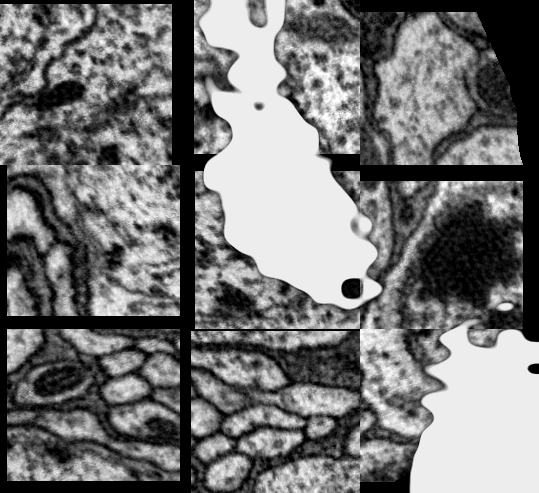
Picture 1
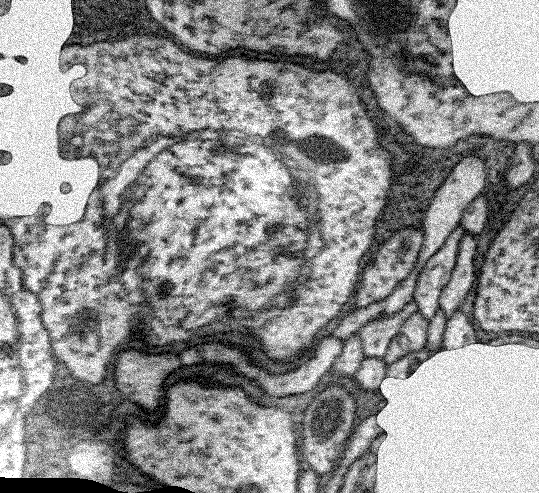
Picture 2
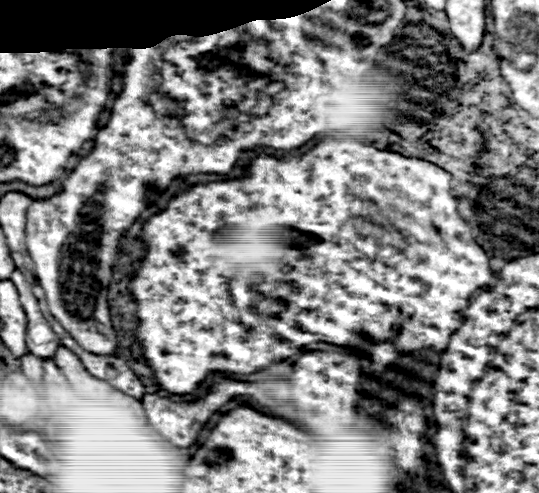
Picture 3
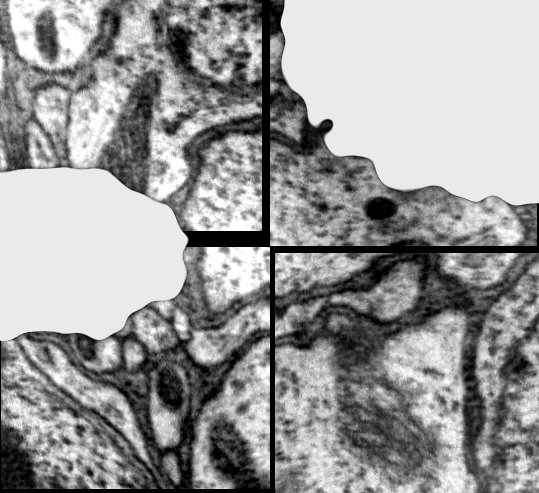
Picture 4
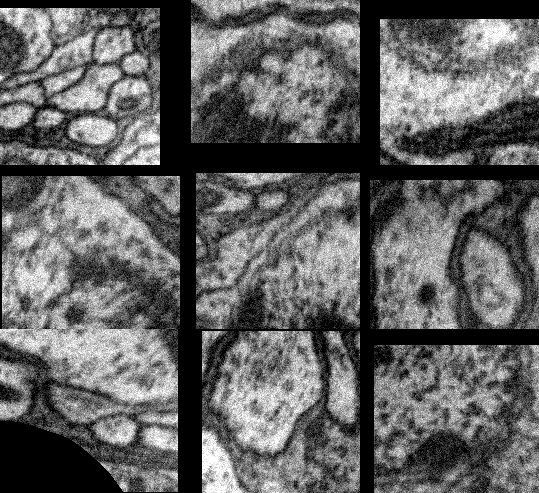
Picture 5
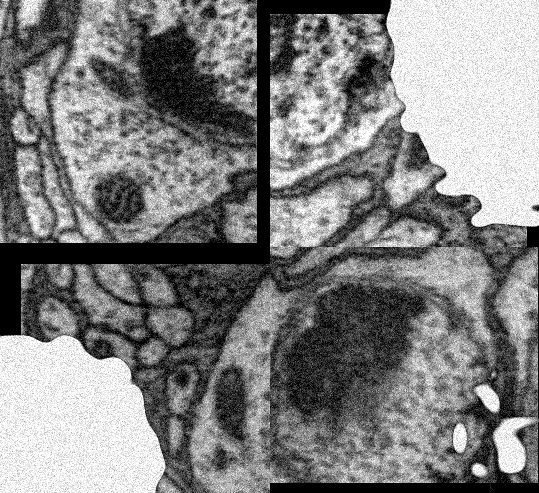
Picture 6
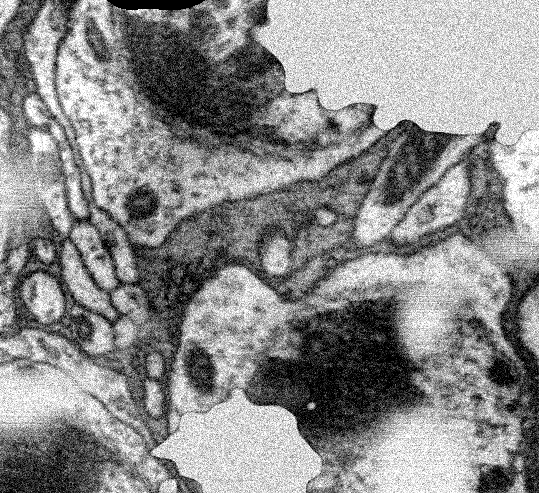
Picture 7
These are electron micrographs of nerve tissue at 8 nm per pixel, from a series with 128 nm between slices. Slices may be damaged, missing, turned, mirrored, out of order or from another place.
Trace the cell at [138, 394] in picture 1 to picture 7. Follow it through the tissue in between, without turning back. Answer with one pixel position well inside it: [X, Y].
[126, 332]

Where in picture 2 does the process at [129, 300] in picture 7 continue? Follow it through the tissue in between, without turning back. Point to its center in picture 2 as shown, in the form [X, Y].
[345, 366]

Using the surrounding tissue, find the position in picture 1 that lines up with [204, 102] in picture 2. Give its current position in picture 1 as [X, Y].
[341, 123]

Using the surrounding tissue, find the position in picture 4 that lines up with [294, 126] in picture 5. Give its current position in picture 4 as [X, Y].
[378, 432]

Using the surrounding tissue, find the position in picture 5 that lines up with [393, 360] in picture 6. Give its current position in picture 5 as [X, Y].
[243, 105]

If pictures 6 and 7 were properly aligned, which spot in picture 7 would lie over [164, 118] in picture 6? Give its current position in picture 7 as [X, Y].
[170, 115]

